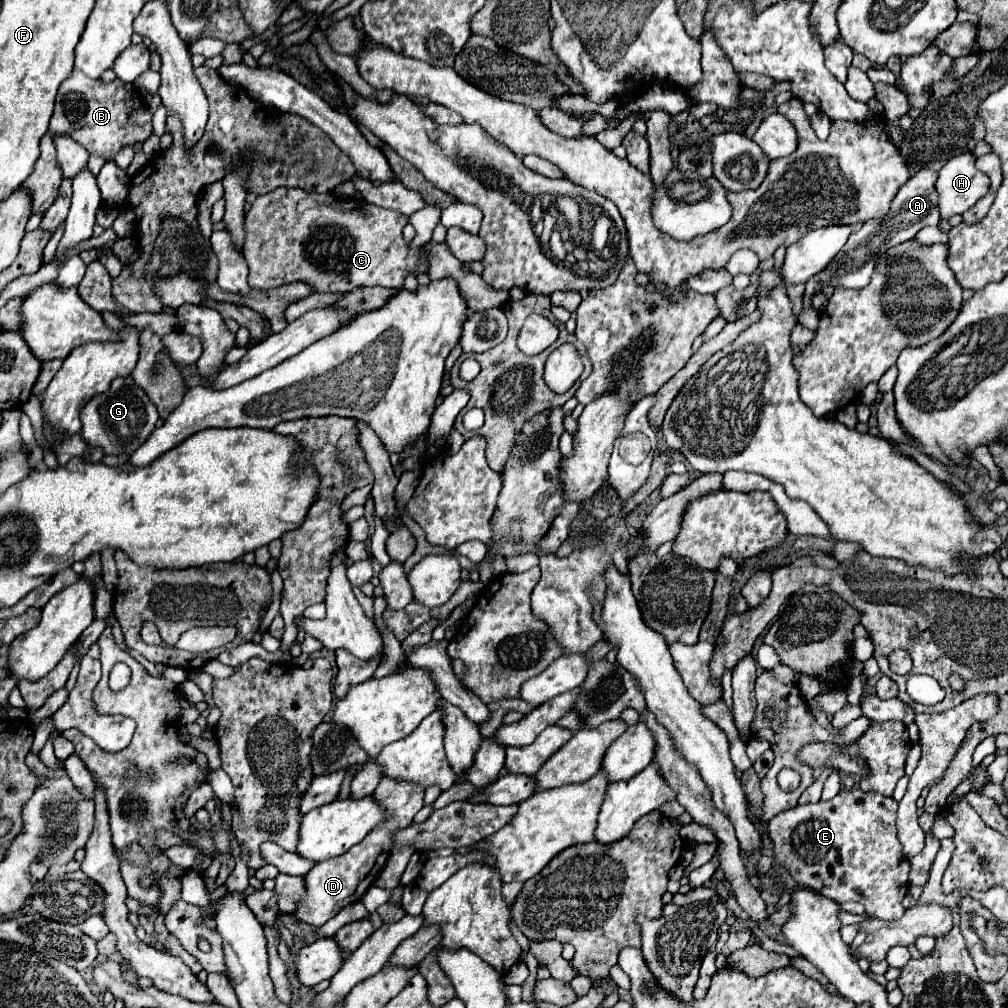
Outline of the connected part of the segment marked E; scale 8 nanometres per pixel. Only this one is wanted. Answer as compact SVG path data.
M850 788L840 790L832 800L820 800L818 804L784 810L768 824L768 832L774 842L774 858L778 864L788 868L790 876L798 884L814 888L818 894L838 902L840 906L846 902L860 902L870 918L880 918L886 922L898 920L904 914L902 898L908 890L910 864L906 858L900 858L900 842L896 842L896 806L898 802L894 798Z

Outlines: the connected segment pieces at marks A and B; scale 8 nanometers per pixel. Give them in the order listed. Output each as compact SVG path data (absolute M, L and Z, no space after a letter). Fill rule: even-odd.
M930 168L920 170L898 190L898 194L892 202L892 208L882 222L866 222L866 224L858 226L850 234L850 238L842 246L842 250L836 254L834 264L822 272L816 292L820 292L822 284L826 284L826 282L830 282L832 286L844 286L844 288L864 288L870 282L874 260L880 254L884 254L884 250L910 240L924 226L938 226L940 210L938 210L938 190L934 186L936 176L938 176L938 172L934 172Z
M74 68L58 88L50 134L68 134L90 154L114 160L120 148L144 142L152 134L152 112L142 102L134 84L124 84L118 78L112 82L90 80Z

